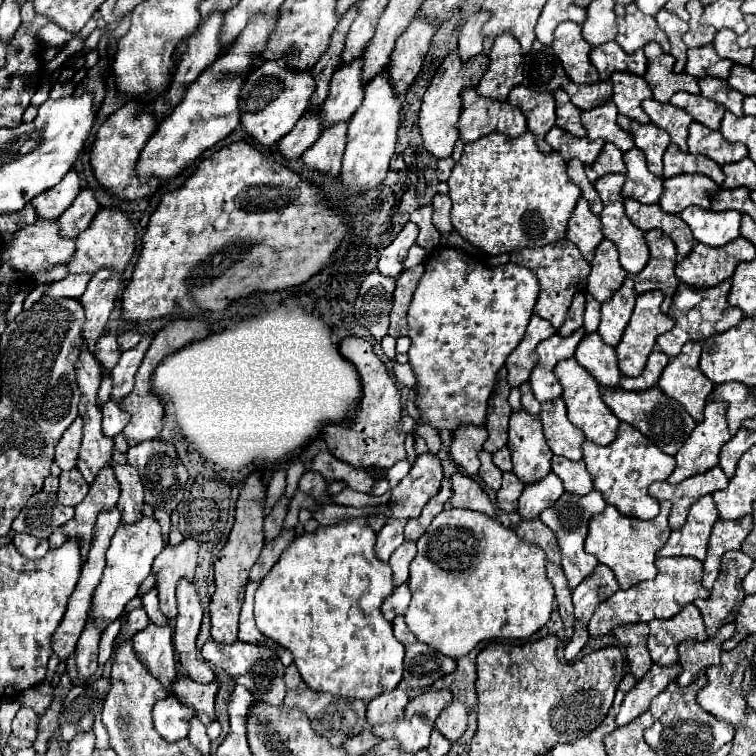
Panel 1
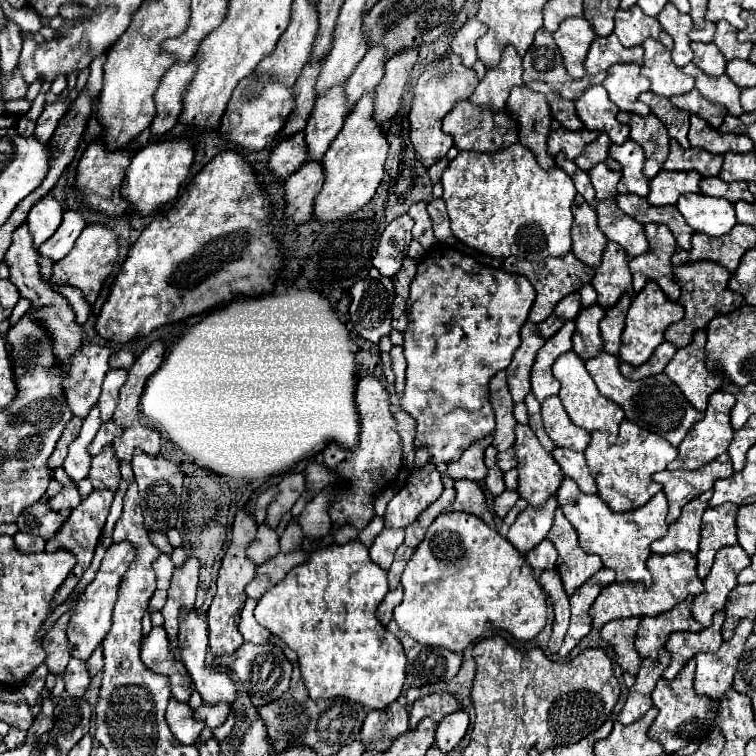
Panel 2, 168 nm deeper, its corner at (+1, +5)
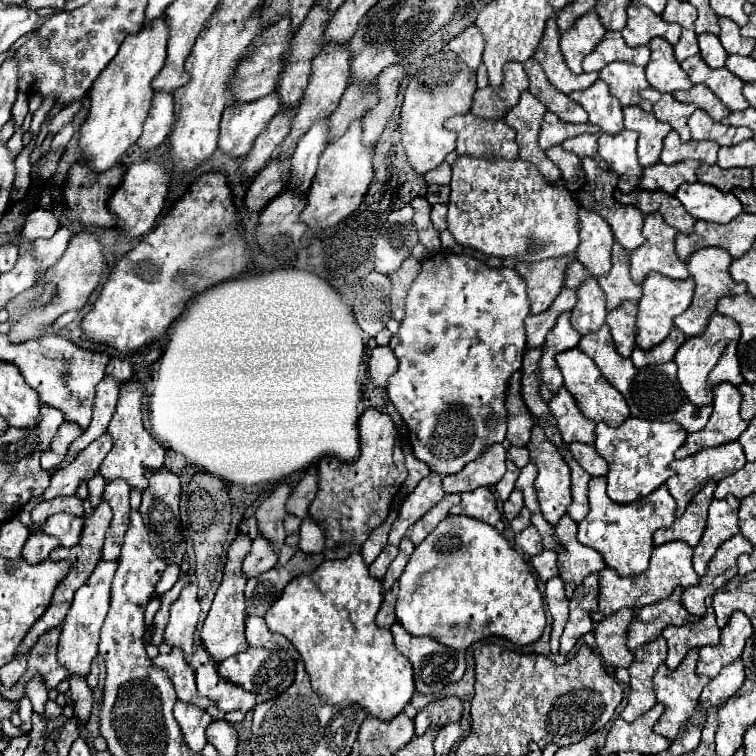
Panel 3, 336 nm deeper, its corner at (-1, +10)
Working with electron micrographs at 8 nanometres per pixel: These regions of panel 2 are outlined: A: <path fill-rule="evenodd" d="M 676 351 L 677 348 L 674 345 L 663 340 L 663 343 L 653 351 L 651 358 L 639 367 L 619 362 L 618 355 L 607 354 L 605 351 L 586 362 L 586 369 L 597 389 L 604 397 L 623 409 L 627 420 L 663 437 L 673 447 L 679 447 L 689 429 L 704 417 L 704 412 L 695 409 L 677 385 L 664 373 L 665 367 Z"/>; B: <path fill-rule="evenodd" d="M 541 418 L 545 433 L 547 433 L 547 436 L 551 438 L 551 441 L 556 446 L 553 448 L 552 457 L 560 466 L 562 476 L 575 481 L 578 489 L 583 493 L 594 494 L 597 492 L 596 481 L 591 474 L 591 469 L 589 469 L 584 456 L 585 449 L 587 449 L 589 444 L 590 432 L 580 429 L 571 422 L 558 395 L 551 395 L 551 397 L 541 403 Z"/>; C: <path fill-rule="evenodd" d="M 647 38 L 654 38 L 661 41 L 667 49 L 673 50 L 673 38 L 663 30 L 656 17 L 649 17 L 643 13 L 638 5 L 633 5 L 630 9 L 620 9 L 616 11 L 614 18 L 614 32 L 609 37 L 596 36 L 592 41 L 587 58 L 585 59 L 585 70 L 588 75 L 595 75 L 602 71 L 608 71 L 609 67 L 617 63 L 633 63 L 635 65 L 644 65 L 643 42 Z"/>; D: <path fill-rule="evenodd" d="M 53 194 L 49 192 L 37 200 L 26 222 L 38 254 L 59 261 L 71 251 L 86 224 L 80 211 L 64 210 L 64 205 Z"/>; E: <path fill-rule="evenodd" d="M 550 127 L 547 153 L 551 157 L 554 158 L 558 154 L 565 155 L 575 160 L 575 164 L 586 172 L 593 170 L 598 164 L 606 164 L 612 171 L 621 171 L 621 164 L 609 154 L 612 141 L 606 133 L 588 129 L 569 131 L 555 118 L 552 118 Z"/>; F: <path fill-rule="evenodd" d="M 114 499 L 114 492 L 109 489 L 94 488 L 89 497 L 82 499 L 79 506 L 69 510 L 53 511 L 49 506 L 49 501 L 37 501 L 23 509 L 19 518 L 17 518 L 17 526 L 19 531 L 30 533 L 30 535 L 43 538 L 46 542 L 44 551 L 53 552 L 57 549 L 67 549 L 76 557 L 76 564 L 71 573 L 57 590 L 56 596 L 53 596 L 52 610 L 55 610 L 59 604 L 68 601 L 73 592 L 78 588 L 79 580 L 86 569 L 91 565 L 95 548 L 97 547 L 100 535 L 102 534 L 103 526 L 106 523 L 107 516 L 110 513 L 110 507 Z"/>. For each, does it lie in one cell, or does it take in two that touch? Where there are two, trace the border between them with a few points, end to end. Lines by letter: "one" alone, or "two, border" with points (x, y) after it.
A: two, border (620, 362), (620, 372), (633, 380), (663, 372)
B: two, border (556, 446), (572, 448), (583, 452)
C: two, border (614, 31), (614, 34), (624, 46), (641, 46)
D: two, border (64, 210), (58, 227), (38, 249)
E: two, border (600, 133), (587, 147), (576, 160)
F: two, border (71, 510), (60, 527), (45, 541)

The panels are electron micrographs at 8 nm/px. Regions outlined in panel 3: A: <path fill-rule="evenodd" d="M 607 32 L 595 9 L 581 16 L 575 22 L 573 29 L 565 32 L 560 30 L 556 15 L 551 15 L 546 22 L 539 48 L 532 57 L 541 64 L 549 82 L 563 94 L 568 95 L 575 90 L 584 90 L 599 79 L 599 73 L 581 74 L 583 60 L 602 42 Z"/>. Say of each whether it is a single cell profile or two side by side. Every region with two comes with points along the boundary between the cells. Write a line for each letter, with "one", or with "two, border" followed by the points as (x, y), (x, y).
A: two, border (562, 32), (559, 40), (561, 55), (566, 65), (575, 73), (580, 74)

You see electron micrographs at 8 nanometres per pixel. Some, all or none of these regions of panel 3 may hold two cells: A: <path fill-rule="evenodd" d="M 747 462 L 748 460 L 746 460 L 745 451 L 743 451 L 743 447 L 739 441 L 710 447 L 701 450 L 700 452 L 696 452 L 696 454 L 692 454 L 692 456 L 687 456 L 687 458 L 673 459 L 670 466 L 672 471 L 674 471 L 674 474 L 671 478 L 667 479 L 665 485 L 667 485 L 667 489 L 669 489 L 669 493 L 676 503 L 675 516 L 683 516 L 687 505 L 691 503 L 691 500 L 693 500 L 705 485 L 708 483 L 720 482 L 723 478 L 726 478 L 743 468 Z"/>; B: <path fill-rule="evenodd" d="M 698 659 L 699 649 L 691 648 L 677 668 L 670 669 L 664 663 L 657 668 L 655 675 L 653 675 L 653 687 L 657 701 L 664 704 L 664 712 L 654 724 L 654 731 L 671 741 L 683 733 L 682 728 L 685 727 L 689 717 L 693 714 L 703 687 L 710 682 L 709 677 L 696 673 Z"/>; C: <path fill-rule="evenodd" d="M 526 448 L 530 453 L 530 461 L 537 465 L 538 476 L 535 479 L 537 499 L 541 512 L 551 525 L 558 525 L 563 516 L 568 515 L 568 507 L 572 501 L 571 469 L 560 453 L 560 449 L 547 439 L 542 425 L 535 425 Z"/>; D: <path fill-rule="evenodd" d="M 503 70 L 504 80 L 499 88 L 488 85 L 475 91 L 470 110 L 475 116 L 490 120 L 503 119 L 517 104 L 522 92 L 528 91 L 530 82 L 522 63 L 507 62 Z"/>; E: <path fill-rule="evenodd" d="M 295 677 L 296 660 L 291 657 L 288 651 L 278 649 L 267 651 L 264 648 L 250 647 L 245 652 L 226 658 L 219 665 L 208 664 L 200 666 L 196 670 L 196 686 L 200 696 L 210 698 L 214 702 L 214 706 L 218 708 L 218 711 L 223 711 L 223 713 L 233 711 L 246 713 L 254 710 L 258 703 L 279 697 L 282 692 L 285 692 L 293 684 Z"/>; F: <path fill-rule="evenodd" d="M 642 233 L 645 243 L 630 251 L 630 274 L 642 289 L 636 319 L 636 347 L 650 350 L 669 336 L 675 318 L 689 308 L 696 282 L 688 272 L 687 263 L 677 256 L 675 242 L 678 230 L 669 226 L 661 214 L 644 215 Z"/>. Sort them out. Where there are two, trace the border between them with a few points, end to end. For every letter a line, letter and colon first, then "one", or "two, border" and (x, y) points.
A: one
B: one
C: one
D: one
E: two, border (216, 665), (217, 673), (222, 679), (241, 685), (250, 691), (255, 696), (257, 703)
F: two, border (690, 275), (683, 279), (675, 279), (657, 272), (651, 272), (641, 285)

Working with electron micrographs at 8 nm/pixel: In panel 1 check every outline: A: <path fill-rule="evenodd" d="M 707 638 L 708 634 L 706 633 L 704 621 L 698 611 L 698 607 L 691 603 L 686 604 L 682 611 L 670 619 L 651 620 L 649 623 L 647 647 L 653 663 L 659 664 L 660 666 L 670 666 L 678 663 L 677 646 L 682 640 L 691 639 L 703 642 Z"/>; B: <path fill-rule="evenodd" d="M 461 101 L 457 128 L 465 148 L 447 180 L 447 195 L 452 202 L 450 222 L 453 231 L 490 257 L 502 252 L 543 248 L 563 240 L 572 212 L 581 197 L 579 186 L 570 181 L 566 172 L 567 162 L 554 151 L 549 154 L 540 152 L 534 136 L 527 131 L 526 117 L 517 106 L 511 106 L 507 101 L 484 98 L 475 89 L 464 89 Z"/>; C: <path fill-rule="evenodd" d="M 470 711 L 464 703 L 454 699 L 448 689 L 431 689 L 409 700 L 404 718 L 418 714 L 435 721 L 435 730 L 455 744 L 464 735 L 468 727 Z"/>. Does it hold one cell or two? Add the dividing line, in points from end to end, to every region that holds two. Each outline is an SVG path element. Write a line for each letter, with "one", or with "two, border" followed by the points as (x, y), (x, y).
A: one
B: two, border (527, 131), (516, 137), (510, 137), (505, 133), (493, 131), (465, 144)
C: two, border (453, 698), (443, 710), (434, 720)

